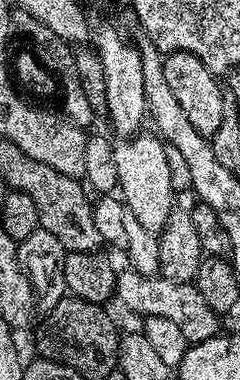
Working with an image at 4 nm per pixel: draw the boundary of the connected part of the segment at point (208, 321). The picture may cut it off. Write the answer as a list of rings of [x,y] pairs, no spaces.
[[[124,268],[118,271],[115,284],[114,297],[127,310],[135,314],[143,314],[147,318],[164,318],[173,320],[177,328],[181,328],[185,340],[189,344],[204,342],[220,333],[220,315],[205,300],[205,296],[199,294],[198,288],[190,282],[174,282],[162,276],[151,277],[142,275],[132,268]]]

